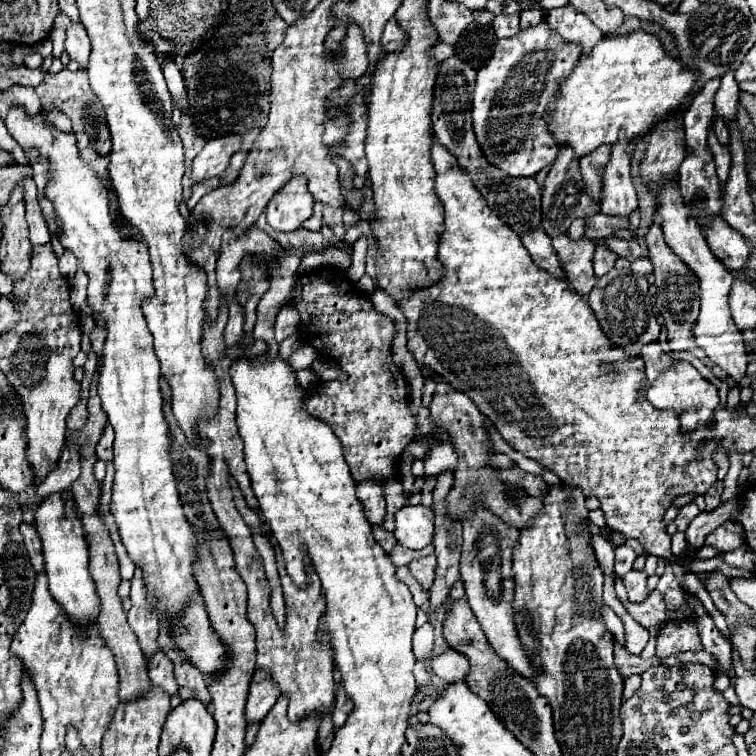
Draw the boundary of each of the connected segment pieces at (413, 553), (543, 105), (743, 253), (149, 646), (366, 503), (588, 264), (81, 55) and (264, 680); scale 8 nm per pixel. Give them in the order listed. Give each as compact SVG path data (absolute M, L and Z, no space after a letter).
M433 544L425 546L423 550L409 550L409 548L403 548L403 546L395 546L389 552L389 558L395 566L407 566L411 560L415 560L419 556L429 556L429 554L433 554Z
M547 24L499 40L489 62L477 72L473 130L485 158L509 176L535 176L557 156L559 144L549 132L547 108L559 96L559 82L579 62L581 48L555 36Z
M719 216L711 218L711 222L705 226L705 238L707 238L711 252L719 260L723 260L723 264L729 270L745 268L745 260L749 256L749 246L737 230L727 226L727 222L723 222L723 218L719 218Z
M135 570L135 576L131 580L131 610L129 610L129 626L139 638L139 646L149 660L151 654L155 654L157 648L157 634L159 634L159 620L153 614L149 600L145 598L145 586L141 580L141 570Z
M359 482L357 496L363 504L365 516L371 524L381 524L385 518L385 496L383 482Z
M567 234L553 238L553 248L559 254L559 260L567 272L571 288L583 296L591 292L597 278L593 274L593 250L595 242L589 238L571 240Z
M71 24L67 28L67 40L65 40L65 52L79 64L81 70L89 64L89 36L81 24Z
M257 670L251 678L249 698L247 698L247 706L245 706L245 720L249 724L261 722L269 714L269 710L273 708L277 698L281 696L279 690L273 686L273 682L267 676L269 676L267 672Z

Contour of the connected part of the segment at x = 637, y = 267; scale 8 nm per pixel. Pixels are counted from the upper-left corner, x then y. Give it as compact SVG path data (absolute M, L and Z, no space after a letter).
M637 258L631 262L631 270L637 272L637 274L643 274L643 276L649 276L653 272L653 266L647 258Z

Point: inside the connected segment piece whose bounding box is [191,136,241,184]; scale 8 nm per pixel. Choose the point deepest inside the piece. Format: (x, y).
(213, 159)

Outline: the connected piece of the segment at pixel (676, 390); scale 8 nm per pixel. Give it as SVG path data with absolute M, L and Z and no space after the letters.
M677 362L669 370L665 370L655 380L655 384L647 388L647 400L657 410L675 410L679 414L679 434L691 434L701 426L709 426L713 422L713 412L719 406L717 388L711 382L707 382L689 362Z

